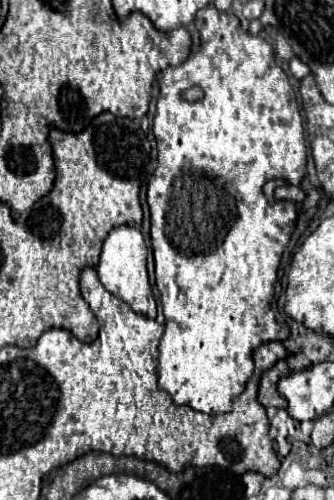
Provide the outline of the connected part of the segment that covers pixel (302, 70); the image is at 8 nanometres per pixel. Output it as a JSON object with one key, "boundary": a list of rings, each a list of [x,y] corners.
{"boundary":[[[291,57],[291,61],[289,61],[289,69],[291,69],[291,73],[297,77],[297,79],[303,79],[303,77],[307,77],[311,71],[309,71],[309,67],[299,59],[299,57]]]}

